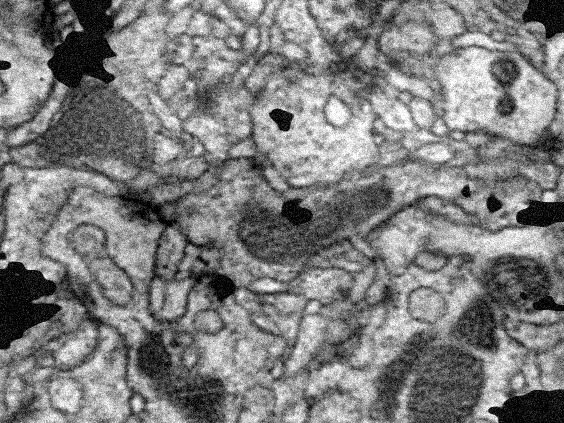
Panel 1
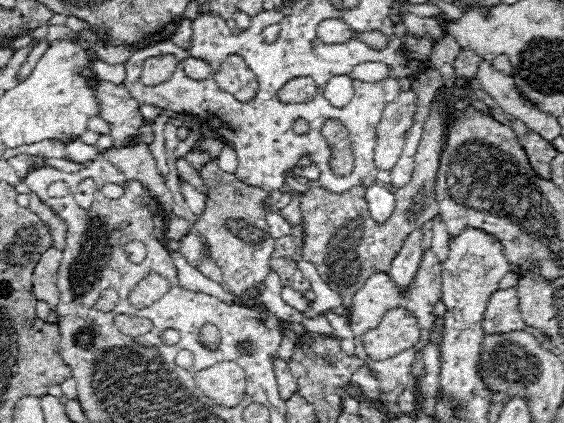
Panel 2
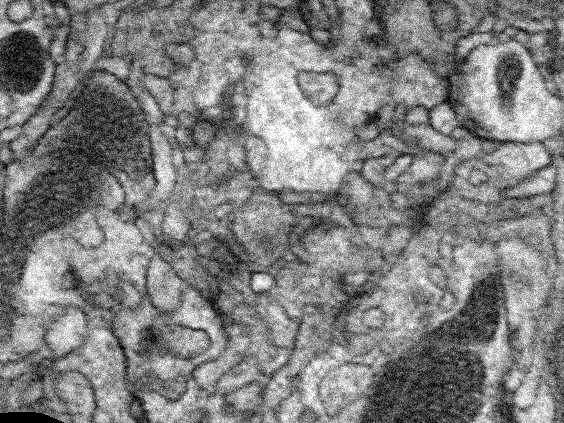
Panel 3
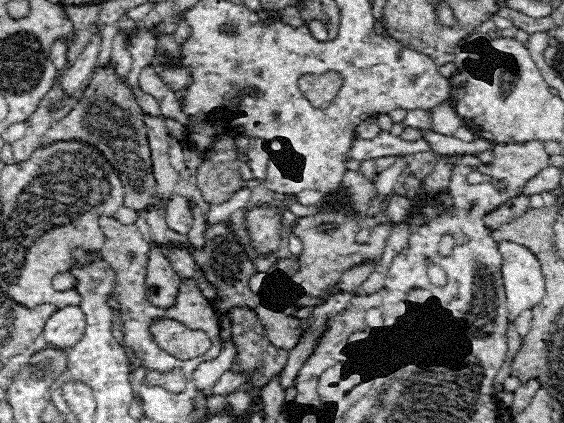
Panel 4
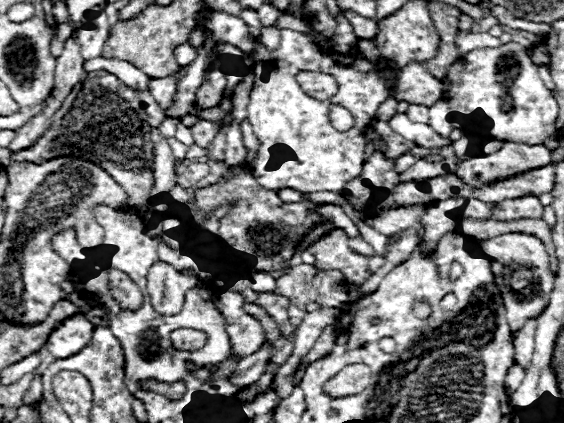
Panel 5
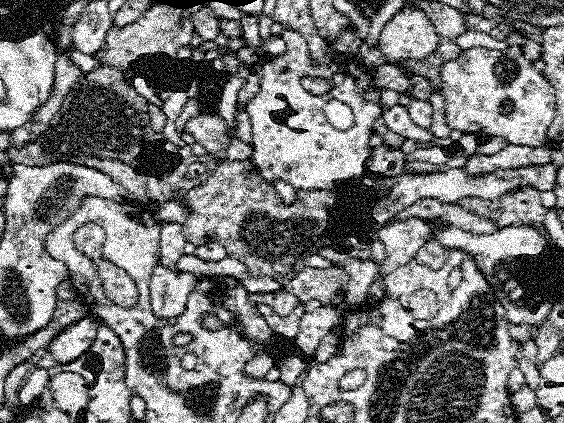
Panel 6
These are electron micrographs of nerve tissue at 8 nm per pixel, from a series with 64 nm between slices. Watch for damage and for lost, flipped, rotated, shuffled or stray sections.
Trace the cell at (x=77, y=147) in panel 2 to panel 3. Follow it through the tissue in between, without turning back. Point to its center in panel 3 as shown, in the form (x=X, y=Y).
(x=432, y=140)

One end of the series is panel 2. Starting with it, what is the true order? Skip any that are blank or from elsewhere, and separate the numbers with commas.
2, 4, 3, 5, 6, 1

